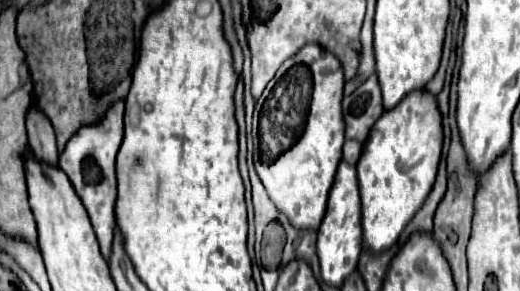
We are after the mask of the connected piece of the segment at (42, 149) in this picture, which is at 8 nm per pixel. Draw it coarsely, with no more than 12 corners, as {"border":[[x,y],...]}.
{"border":[[30,106],[26,128],[34,154],[56,164],[50,120]]}

